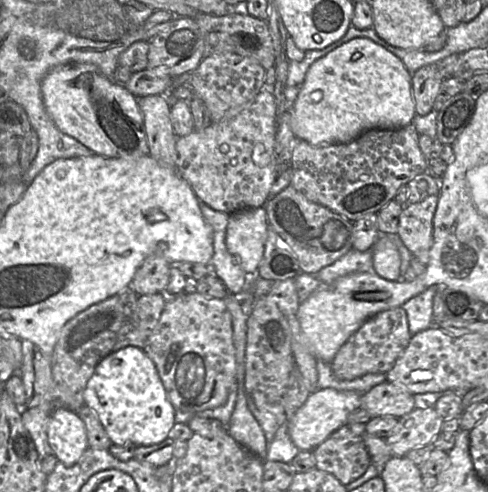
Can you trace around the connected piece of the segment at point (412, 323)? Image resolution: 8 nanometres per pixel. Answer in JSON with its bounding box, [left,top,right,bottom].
[402,285,438,335]

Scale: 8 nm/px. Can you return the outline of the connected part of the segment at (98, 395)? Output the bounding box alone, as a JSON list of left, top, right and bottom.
[84,346,175,446]

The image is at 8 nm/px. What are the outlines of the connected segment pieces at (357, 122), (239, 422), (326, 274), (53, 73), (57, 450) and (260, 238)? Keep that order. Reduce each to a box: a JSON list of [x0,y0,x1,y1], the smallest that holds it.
[[289,38,416,147],[227,386,268,459],[317,250,373,283],[41,64,149,159],[47,408,89,467],[225,207,268,272]]

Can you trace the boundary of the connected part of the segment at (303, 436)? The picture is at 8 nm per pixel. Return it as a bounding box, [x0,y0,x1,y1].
[287,388,362,451]

